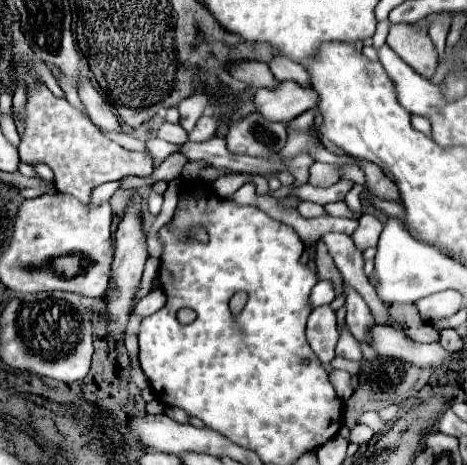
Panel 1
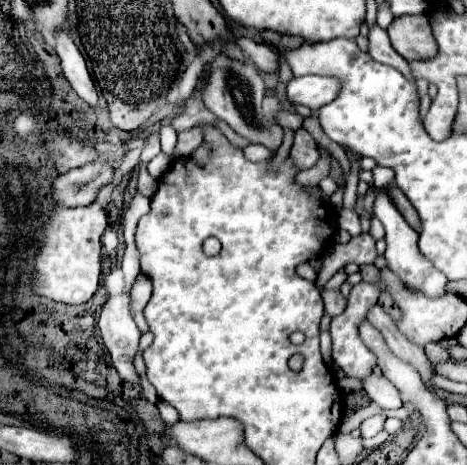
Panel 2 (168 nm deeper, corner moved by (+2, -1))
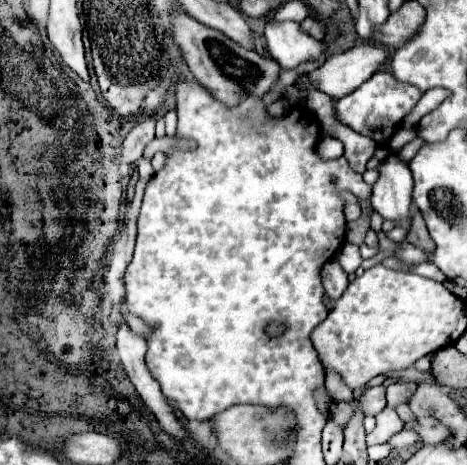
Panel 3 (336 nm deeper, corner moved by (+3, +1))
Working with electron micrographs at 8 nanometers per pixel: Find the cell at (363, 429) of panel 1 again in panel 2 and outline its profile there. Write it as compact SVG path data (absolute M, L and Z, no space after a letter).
M377 414L377 416L367 418L367 420L361 424L361 436L363 436L363 438L373 438L375 434L379 434L379 432L383 430L383 424L385 424L385 416L383 416L383 414Z

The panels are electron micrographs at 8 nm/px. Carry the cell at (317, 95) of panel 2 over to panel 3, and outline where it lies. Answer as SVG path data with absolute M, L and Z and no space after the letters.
M362 44L330 56L320 68L308 74L308 80L312 88L328 94L334 100L340 100L366 82L384 60L386 50L372 44Z

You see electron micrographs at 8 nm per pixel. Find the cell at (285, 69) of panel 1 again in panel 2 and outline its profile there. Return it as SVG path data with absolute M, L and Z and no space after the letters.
M237 38L237 46L243 50L245 58L251 58L259 70L275 72L277 70L277 54L269 46L261 46L251 38Z

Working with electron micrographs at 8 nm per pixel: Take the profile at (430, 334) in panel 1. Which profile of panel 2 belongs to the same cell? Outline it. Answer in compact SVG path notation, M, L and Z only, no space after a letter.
M431 344L431 346L425 346L425 352L427 352L427 358L431 360L431 362L445 362L445 360L449 360L451 356L449 356L449 352L447 350L443 350L439 344Z

